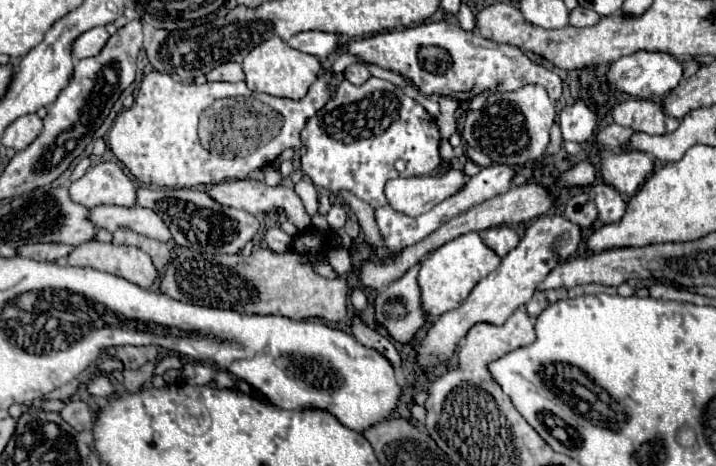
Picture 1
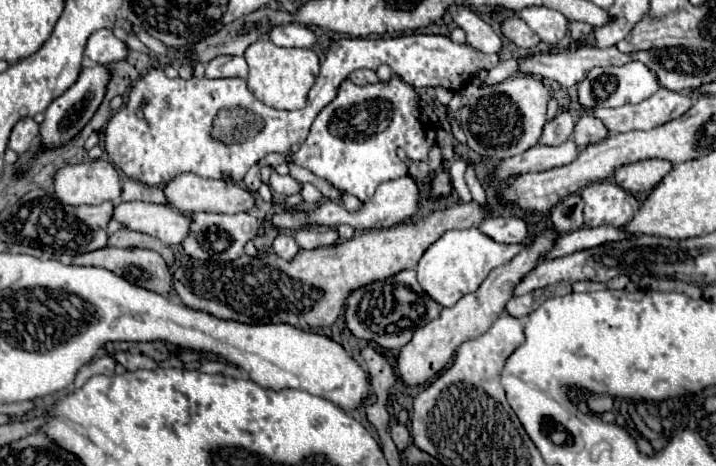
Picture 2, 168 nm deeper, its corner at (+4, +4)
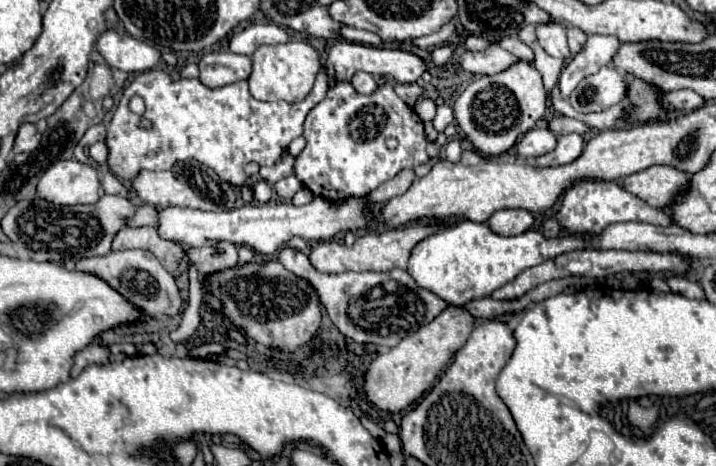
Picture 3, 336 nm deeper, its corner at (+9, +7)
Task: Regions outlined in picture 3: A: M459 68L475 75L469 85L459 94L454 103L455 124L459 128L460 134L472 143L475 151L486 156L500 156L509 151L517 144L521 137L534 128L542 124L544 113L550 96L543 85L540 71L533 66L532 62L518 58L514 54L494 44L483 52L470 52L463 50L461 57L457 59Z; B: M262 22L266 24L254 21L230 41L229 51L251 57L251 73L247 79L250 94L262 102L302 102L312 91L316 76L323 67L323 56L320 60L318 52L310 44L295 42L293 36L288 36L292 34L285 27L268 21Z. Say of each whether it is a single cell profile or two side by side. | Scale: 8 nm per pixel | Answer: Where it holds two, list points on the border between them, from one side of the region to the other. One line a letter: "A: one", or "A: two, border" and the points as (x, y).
A: two, border (520, 58), (503, 71), (492, 74), (477, 74), (475, 76)
B: two, border (293, 39), (283, 43), (264, 43), (258, 46), (250, 56)

